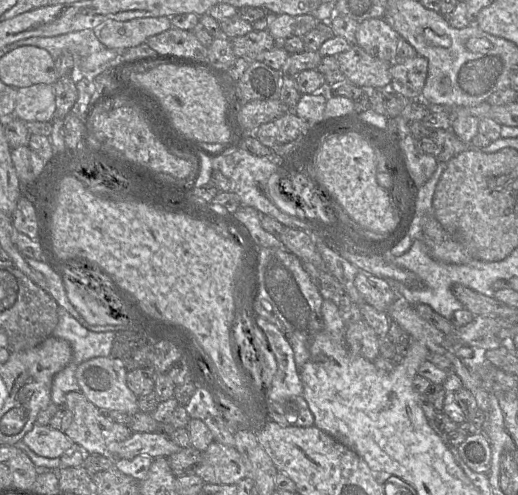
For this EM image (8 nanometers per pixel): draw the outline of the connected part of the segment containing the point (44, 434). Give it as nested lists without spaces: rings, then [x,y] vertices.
[[[37,423],[25,434],[22,442],[35,454],[45,458],[60,458],[76,447],[61,429],[53,429],[49,425],[41,426]]]

